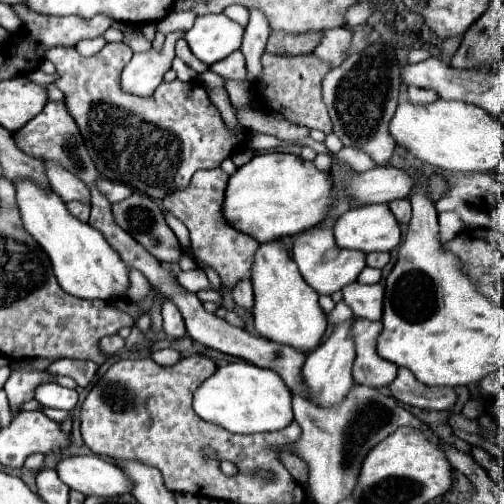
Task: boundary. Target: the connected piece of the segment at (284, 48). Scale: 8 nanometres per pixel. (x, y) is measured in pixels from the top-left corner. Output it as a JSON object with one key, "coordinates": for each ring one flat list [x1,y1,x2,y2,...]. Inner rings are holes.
{"coordinates":[[272,30,266,52,272,54,308,54,314,52,322,38,322,32,302,32,302,34,288,34,280,30]]}

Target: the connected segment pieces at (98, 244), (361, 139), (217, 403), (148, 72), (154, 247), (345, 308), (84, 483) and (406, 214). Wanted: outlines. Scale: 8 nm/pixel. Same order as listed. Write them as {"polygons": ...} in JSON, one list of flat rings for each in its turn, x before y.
{"polygons":[[[26,180,14,182,14,186,24,228,36,238,36,242,48,254,62,290,84,300,128,300,128,268,122,262,122,258,110,248,110,244,102,238,102,234,94,230,90,224,84,224,72,214,68,214,58,194,46,192,38,184]],[[374,42,362,54,352,54,346,58,338,68,330,70,322,80,322,96,328,108,330,120,334,124,334,134,342,140,344,146,356,148,366,152,378,166,390,166,394,156,394,138,390,134,390,120,398,106,398,92,400,92,400,68,396,60,396,52,388,42]],[[232,362,216,370,194,394,194,412,208,422,214,422,228,432,254,434,282,430,294,420,292,394,278,374,266,368,256,368,248,362]],[[172,32,166,36,166,42,162,50,146,50,146,52,134,52,132,60,126,64,122,72,122,88,130,94,138,96,150,96,158,88,158,84,164,80,164,74,172,68,174,60,174,44,180,38,180,32]],[[136,192,130,198,114,204,112,212,114,212,114,220,118,222,118,226,122,226,122,230,126,230,136,242,140,242,154,258,158,258,160,262,180,262,182,250,178,248,178,238,166,224,162,208,154,198]],[[340,300,338,304,336,304,336,308,328,314,328,322,330,322,330,326,334,326,334,324,338,324,338,322,344,322,346,318,352,318,354,314,352,314,352,310,350,310,350,306,344,302,344,300]],[[96,454,62,458,56,472,64,484,84,496,124,496,134,488,134,482,118,466]],[[408,198,392,200,388,206,390,206,390,210,394,212,394,216,398,218,398,222,400,222,400,224,408,224,408,222,410,222,410,216,412,216,412,206,410,206,410,200,408,200]]]}

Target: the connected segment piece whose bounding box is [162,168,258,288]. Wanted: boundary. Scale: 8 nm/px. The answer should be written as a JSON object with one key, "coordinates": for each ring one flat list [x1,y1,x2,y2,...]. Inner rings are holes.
{"coordinates":[[222,168,198,170,184,190,176,190,168,194,162,202,164,202,164,208,170,210,188,228,194,256,200,262,212,266,220,274,222,286,234,288,234,282,250,276,258,242,242,232,232,230,222,218,222,198,224,198,226,182,228,182,228,174]]}

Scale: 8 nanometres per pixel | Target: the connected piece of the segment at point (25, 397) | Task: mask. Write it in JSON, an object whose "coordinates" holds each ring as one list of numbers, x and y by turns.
{"coordinates":[[18,360,12,362,12,374,6,382,6,394,10,400,10,412,16,416,22,410,22,404,34,398,34,392,44,382,56,382,60,386,76,388,76,382,68,376,54,376,46,370,34,370,30,368,32,360]]}

